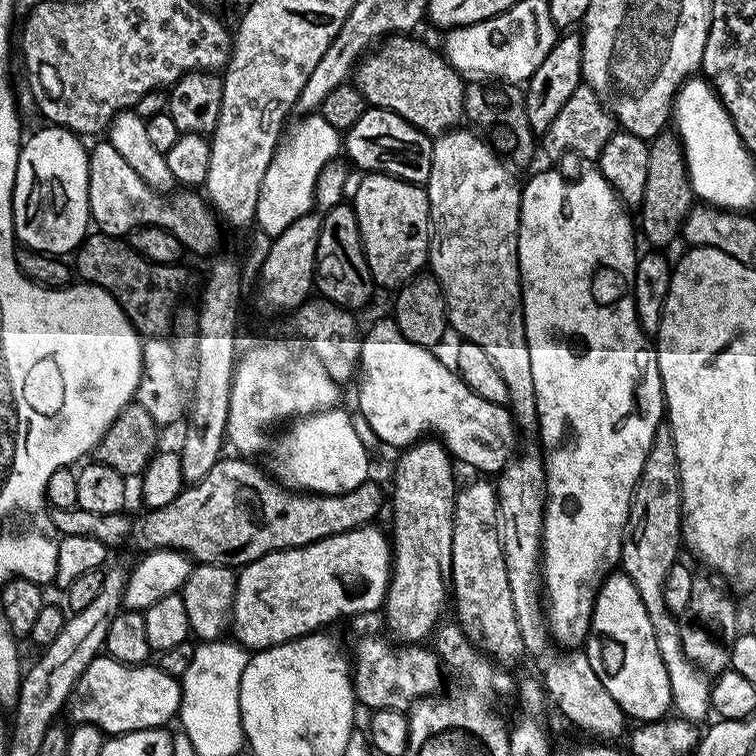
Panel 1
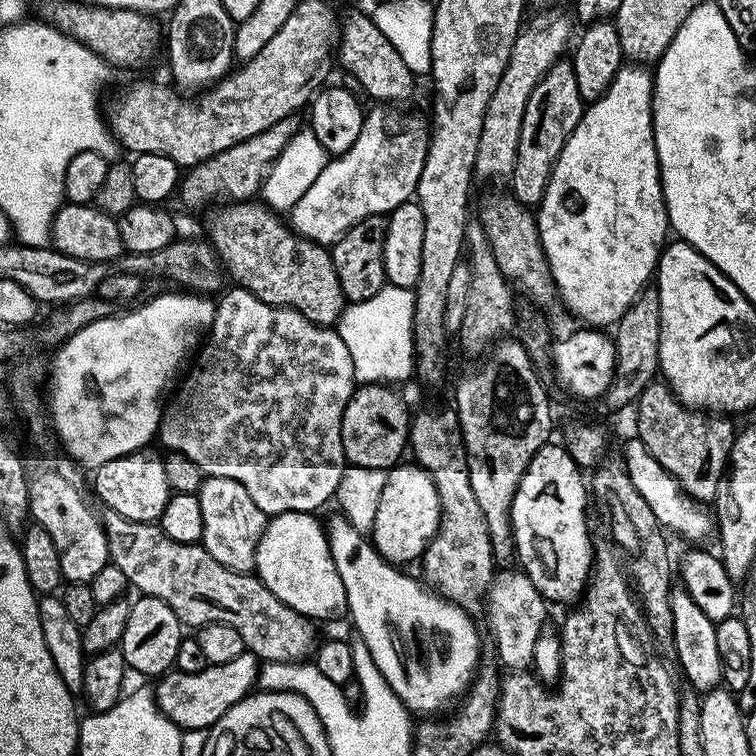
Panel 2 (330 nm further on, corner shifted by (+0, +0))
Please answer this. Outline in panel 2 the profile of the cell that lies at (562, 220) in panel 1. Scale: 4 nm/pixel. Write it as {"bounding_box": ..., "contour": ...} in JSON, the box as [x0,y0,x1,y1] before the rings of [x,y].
{"bounding_box":[535,62,670,326],"contour":[[[632,62],[618,70],[614,82],[610,82],[610,86],[604,91],[603,96],[591,101],[585,107],[578,126],[574,126],[570,138],[566,138],[566,146],[562,146],[562,154],[558,154],[556,165],[550,174],[550,182],[546,186],[546,194],[538,206],[538,211],[535,213],[536,225],[540,231],[542,250],[546,254],[552,277],[556,283],[559,303],[561,305],[564,303],[578,319],[584,320],[580,322],[588,326],[612,326],[615,325],[617,320],[622,318],[622,314],[626,314],[626,310],[636,301],[638,294],[649,287],[656,271],[656,266],[660,263],[660,254],[664,251],[666,241],[669,239],[667,236],[670,236],[668,211],[664,205],[664,191],[660,185],[660,163],[656,153],[654,126],[652,125],[653,83],[653,73],[639,63]]]}

